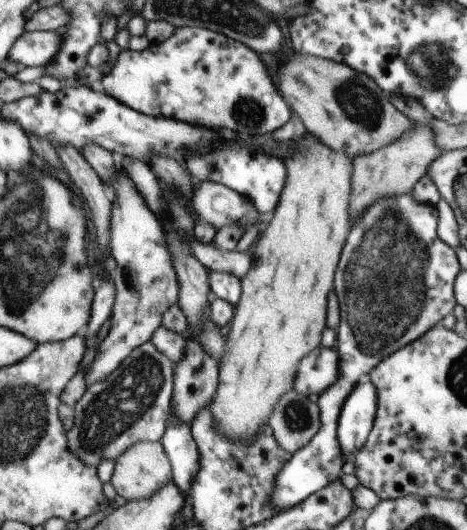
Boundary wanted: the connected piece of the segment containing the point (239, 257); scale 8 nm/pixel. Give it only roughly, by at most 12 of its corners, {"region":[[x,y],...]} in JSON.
{"region":[[190,238],[190,248],[209,271],[242,278],[248,252],[216,250]]}

